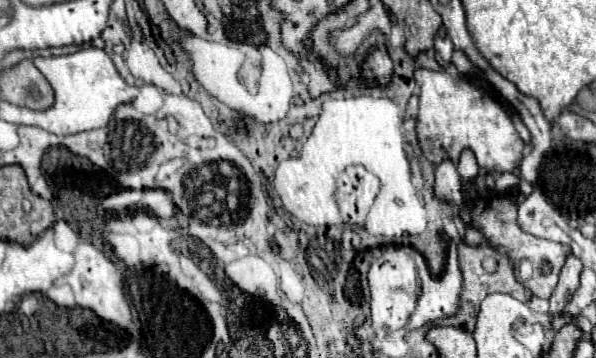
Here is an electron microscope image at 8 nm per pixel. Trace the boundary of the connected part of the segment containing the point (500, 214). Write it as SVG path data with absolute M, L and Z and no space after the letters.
M495 194L495 198L485 198L485 200L475 200L473 202L473 210L471 210L471 222L483 232L483 236L493 244L493 246L503 246L507 250L507 254L513 260L515 266L515 274L519 278L519 282L531 290L533 296L539 298L549 298L559 272L565 264L567 252L571 252L569 246L559 244L559 242L551 242L545 238L537 238L531 236L527 232L523 232L517 226L517 202L513 198L499 198L503 194Z

